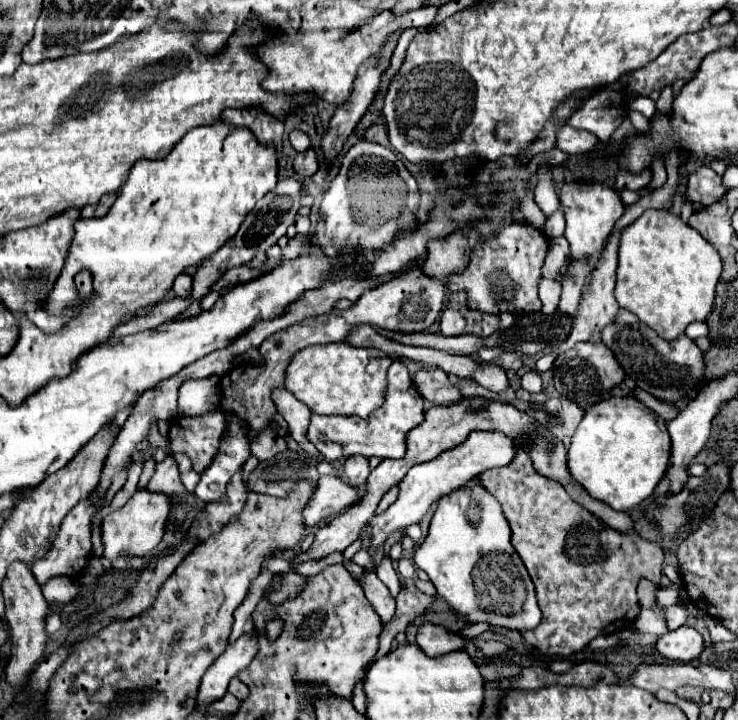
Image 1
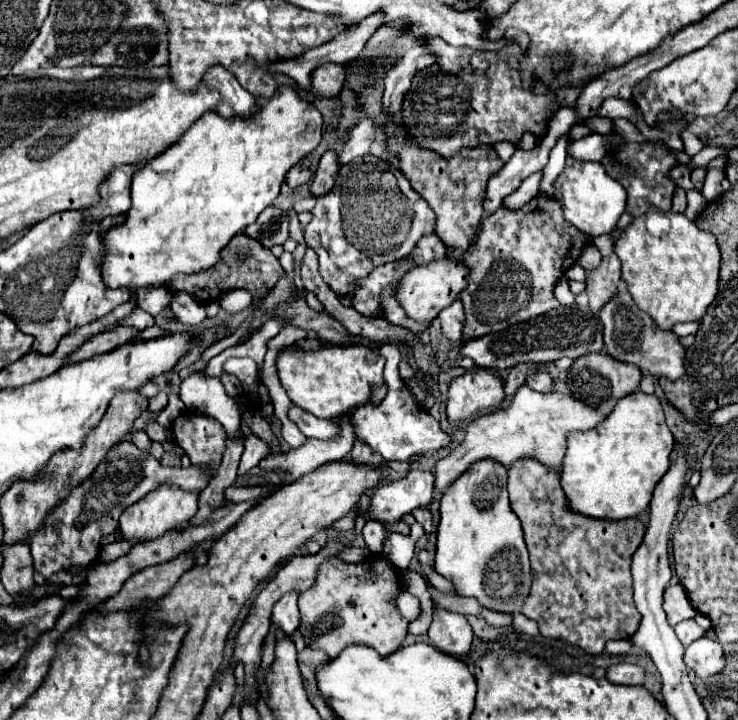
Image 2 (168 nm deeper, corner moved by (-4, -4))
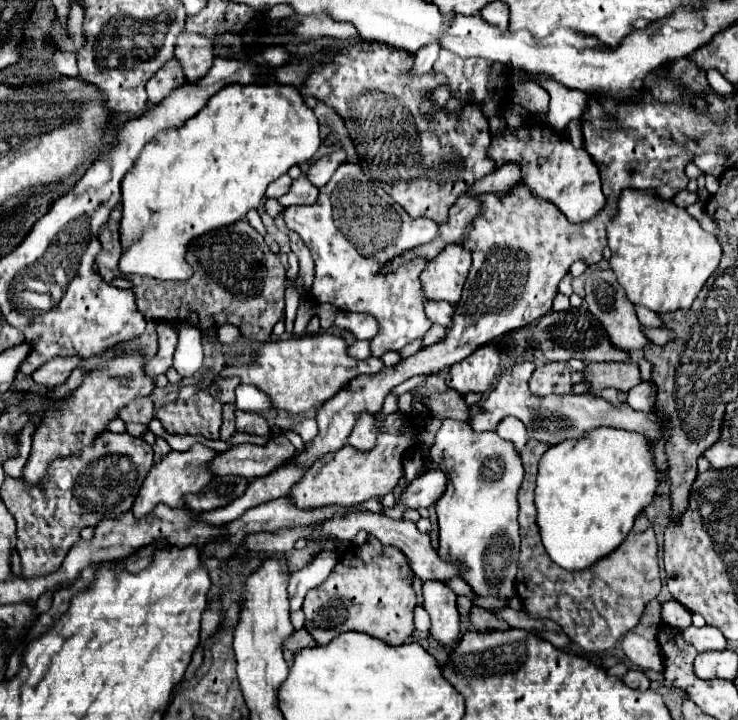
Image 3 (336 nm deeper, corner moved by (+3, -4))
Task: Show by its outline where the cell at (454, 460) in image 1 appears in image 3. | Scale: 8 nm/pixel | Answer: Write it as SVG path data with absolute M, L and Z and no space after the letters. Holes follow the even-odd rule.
M522 362L500 374L496 388L492 388L492 392L488 394L488 400L484 400L482 410L470 420L470 426L476 434L482 434L486 430L494 432L502 418L514 416L524 422L524 426L528 428L528 434L532 434L540 442L546 442L552 446L562 440L568 440L568 438L580 438L580 434L584 430L590 430L596 426L638 430L638 432L644 432L652 442L658 442L660 430L662 430L662 420L658 418L656 412L642 414L642 412L630 410L624 402L620 402L620 406L610 406L606 400L602 400L600 396L594 396L594 394L566 394L566 396L546 396L546 398L530 394L528 378L535 368L532 362Z

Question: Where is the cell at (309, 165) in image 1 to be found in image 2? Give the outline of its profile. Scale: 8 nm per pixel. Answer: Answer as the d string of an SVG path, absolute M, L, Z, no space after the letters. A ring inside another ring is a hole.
M293 166L289 172L287 172L287 176L285 176L285 184L289 186L289 188L299 188L299 186L303 186L303 184L307 184L309 180L311 180L311 170L307 170L307 168L303 168L303 166Z

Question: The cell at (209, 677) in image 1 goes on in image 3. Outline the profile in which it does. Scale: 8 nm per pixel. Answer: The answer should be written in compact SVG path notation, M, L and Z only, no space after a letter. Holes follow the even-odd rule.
M322 550L308 566L304 566L302 570L290 574L290 582L288 582L290 612L300 610L306 592L316 588L320 582L324 582L324 578L328 578L328 574L334 568L336 560L338 560L338 552L336 550L330 550L330 552Z

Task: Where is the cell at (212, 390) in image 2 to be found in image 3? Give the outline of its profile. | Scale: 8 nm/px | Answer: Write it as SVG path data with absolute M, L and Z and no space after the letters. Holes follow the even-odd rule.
M178 322L178 348L174 354L174 368L182 378L196 376L204 360L200 330L188 322Z

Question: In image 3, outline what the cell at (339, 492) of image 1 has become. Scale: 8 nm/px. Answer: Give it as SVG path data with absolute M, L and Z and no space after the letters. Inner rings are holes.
M428 468L408 484L408 488L400 494L400 498L392 508L384 508L384 514L392 520L400 520L404 510L408 508L412 510L428 508L442 496L444 486L446 486L446 476L440 470Z

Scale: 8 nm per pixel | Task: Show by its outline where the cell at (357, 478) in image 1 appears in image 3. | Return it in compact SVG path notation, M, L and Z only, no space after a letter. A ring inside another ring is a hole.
M364 414L362 422L356 422L356 426L348 438L348 444L360 452L368 452L376 446L376 436L378 436L378 430L374 430L374 418L366 418L366 414Z

